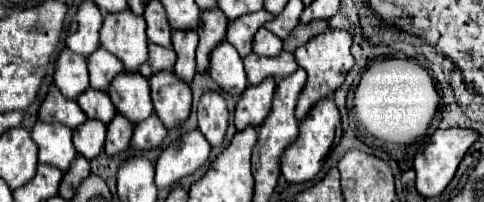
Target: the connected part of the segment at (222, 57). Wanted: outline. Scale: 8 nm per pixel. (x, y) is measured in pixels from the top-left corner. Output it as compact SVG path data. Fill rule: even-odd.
M220 43L210 57L210 77L226 91L226 93L244 93L248 87L246 73L238 51L230 43Z

